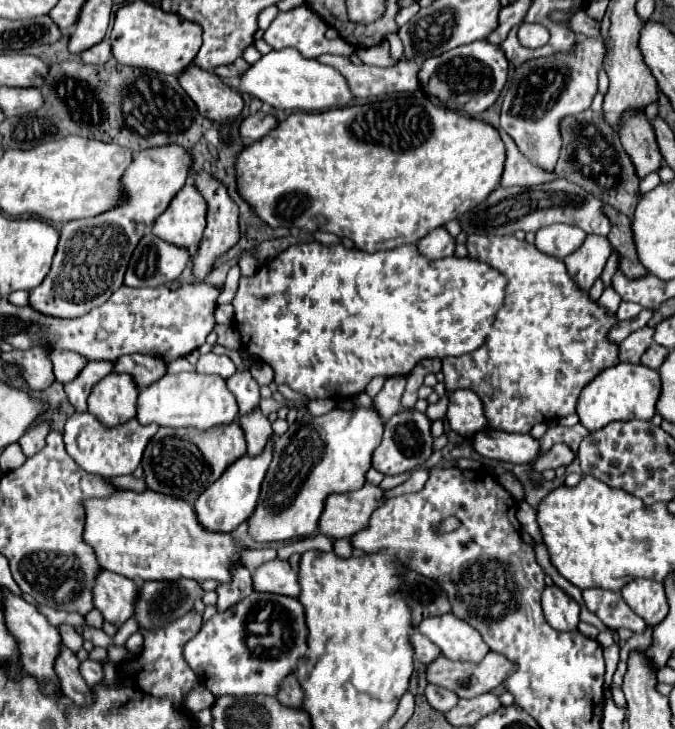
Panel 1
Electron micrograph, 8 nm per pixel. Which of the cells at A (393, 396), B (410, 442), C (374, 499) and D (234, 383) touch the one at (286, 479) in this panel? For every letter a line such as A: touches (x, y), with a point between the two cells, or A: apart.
A: touches (378, 412)
B: touches (379, 442)
C: touches (329, 495)
D: apart

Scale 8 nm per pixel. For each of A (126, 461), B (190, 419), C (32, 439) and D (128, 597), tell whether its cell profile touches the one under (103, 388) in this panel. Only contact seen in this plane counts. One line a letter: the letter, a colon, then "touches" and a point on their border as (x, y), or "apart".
A: touches (107, 424)
B: touches (136, 401)
C: apart
D: apart

